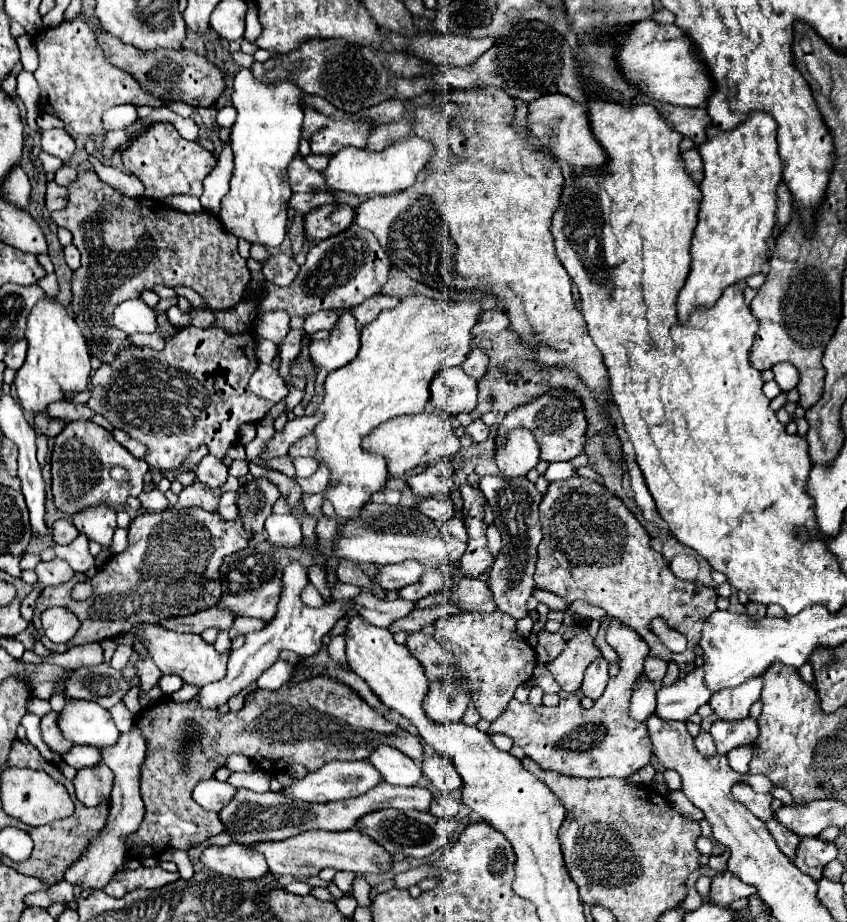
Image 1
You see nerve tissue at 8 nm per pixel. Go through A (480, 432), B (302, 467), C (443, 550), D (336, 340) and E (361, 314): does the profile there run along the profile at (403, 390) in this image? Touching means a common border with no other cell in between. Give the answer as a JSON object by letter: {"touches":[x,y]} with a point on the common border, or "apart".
{"A":"apart","B":{"touches":[316,460]},"C":{"touches":[355,517]},"D":{"touches":[354,356]},"E":{"touches":[380,313]}}

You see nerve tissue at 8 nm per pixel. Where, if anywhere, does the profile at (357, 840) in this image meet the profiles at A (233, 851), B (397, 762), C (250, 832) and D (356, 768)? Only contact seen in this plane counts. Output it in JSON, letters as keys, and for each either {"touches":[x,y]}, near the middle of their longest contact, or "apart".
{"A":{"touches":[264,857]},"B":"apart","C":{"touches":[303,833]},"D":"apart"}

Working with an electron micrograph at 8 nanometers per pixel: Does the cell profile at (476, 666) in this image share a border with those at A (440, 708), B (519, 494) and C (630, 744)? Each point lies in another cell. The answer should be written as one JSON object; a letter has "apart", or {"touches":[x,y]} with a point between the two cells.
{"A":{"touches":[471,696]},"B":{"touches":[508,613]},"C":{"touches":[503,711]}}

